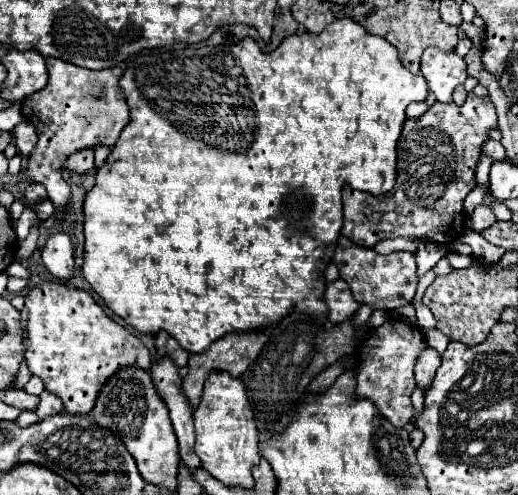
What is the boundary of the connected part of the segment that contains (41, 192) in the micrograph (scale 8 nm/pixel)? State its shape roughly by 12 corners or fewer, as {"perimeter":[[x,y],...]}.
{"perimeter":[[36,183],[26,187],[26,205],[34,205],[46,197],[46,189]]}

